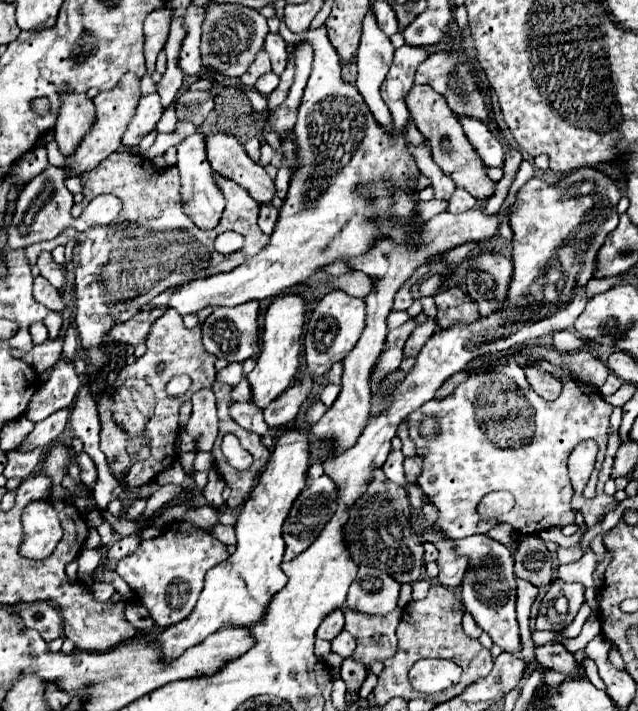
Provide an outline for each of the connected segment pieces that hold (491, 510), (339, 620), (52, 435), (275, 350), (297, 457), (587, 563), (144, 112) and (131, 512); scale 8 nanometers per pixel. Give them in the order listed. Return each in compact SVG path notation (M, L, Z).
M489 492L487 496L483 496L483 500L477 506L477 512L481 516L481 520L497 520L503 514L511 512L515 506L513 494L509 492Z
M333 610L317 628L317 638L321 640L333 640L343 630L343 612Z
M63 408L61 412L53 412L53 416L37 422L33 432L21 442L17 452L31 452L35 448L45 448L45 446L53 444L59 438L59 434L63 432L67 418L69 418L69 408Z
M297 294L277 296L271 302L271 306L265 310L263 334L261 334L261 340L263 340L261 354L257 358L257 366L247 376L247 380L253 388L253 402L259 408L265 408L271 400L281 396L289 388L289 384L297 372L301 334L303 334L303 326L305 326L305 312L307 312L307 300Z
M295 428L285 430L273 448L271 460L265 466L257 486L249 494L239 520L237 530L237 550L221 564L213 566L205 576L205 588L197 600L193 612L177 622L167 626L155 636L155 646L161 648L161 654L167 660L181 656L187 648L203 642L207 636L215 634L223 626L249 626L261 618L265 604L287 584L287 576L279 568L283 560L283 538L281 526L287 518L287 512L297 498L297 492L305 488L305 474L309 468L309 438L305 432Z
M589 544L583 554L583 558L579 562L573 562L573 564L561 564L559 570L557 570L557 578L563 580L563 582L581 582L585 588L587 588L587 599L585 602L591 607L593 615L599 614L599 603L597 590L595 588L595 582L593 582L593 572L595 572L595 556L593 556L593 550Z
M153 92L153 94L143 96L139 100L137 114L129 122L129 128L125 130L125 136L121 138L121 142L125 146L137 146L141 142L141 138L147 136L155 128L155 124L159 122L161 114L163 114L163 106L161 106L159 94Z
M135 498L135 500L131 500L131 506L129 506L129 510L127 510L127 516L129 516L131 520L137 520L137 518L143 514L145 506L147 506L147 498Z

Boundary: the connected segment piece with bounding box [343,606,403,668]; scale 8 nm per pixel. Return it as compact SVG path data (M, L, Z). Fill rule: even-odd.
M343 606L343 612L345 612L345 630L353 634L353 638L357 638L357 648L355 648L353 658L359 664L365 664L369 668L373 662L381 662L381 647L389 647L391 651L390 647L398 646L396 629L403 614L401 608L393 610L389 616L357 616L355 612L349 612L345 606Z

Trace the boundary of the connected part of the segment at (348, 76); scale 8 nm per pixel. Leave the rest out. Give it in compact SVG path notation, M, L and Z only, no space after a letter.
M351 58L349 62L343 62L343 80L349 84L357 82L357 58Z

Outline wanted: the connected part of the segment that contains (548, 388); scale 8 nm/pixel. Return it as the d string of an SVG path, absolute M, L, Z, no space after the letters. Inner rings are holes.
M529 366L525 368L525 376L531 382L531 388L545 400L555 400L561 394L561 382L555 380L547 370Z

